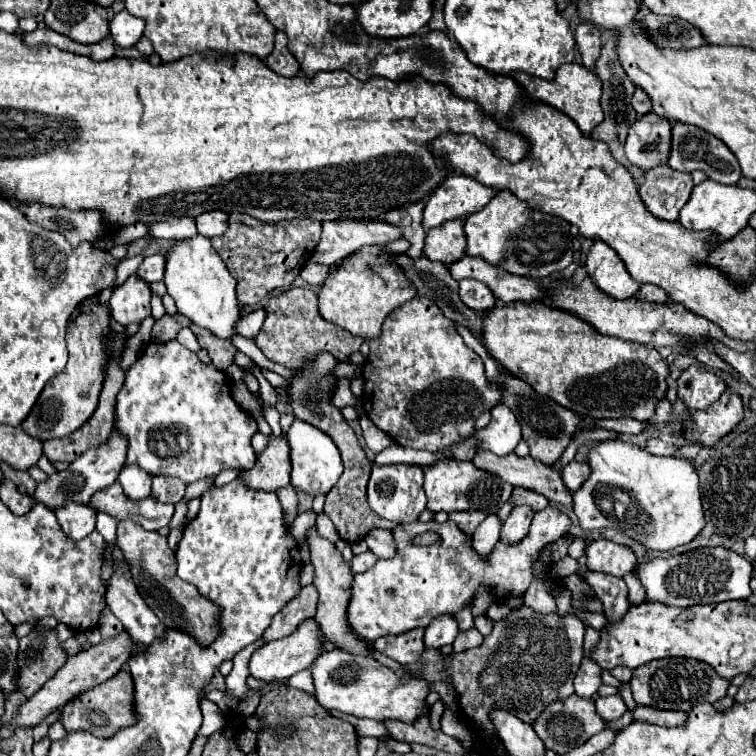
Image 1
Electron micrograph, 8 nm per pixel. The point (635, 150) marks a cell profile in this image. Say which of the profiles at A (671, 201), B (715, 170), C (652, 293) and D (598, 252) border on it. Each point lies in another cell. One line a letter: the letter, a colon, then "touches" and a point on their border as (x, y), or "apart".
A: touches (655, 166)
B: touches (670, 143)
C: apart
D: apart

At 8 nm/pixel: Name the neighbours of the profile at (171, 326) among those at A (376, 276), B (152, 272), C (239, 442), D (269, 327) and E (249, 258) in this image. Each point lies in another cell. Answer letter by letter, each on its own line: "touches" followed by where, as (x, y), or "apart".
A: apart
B: apart
C: touches (163, 342)
D: apart
E: apart

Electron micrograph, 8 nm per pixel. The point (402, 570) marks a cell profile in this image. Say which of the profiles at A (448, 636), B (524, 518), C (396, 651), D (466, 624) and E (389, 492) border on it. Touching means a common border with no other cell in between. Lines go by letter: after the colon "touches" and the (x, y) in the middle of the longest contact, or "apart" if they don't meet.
A: touches (439, 617)
B: touches (524, 536)
C: touches (398, 634)
D: touches (462, 609)
E: touches (407, 523)

